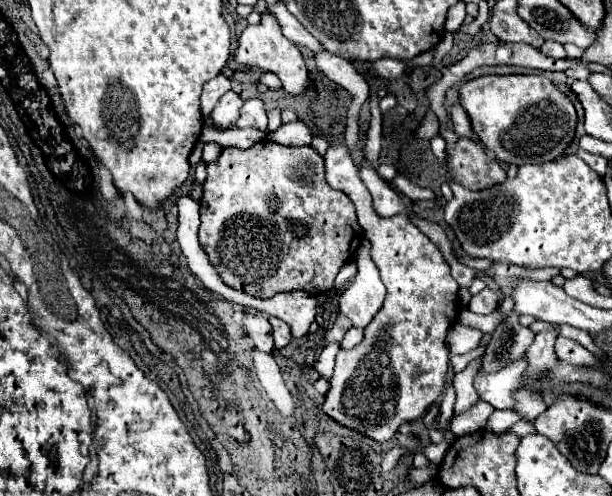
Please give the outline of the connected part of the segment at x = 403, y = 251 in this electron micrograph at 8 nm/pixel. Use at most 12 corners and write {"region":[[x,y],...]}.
{"region":[[345,145],[355,205],[387,287],[339,351],[323,411],[387,441],[441,395],[457,281],[407,215],[379,217]]}

